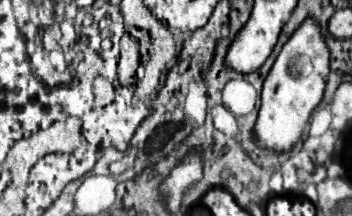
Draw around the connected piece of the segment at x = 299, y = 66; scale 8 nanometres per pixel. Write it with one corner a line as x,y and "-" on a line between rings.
308,18
284,44
264,80
262,102
254,124
254,142
262,150
290,152
294,148
294,144
302,138
304,126
308,124
312,110
322,100
328,72
330,72
330,52
324,44
318,24
312,18

